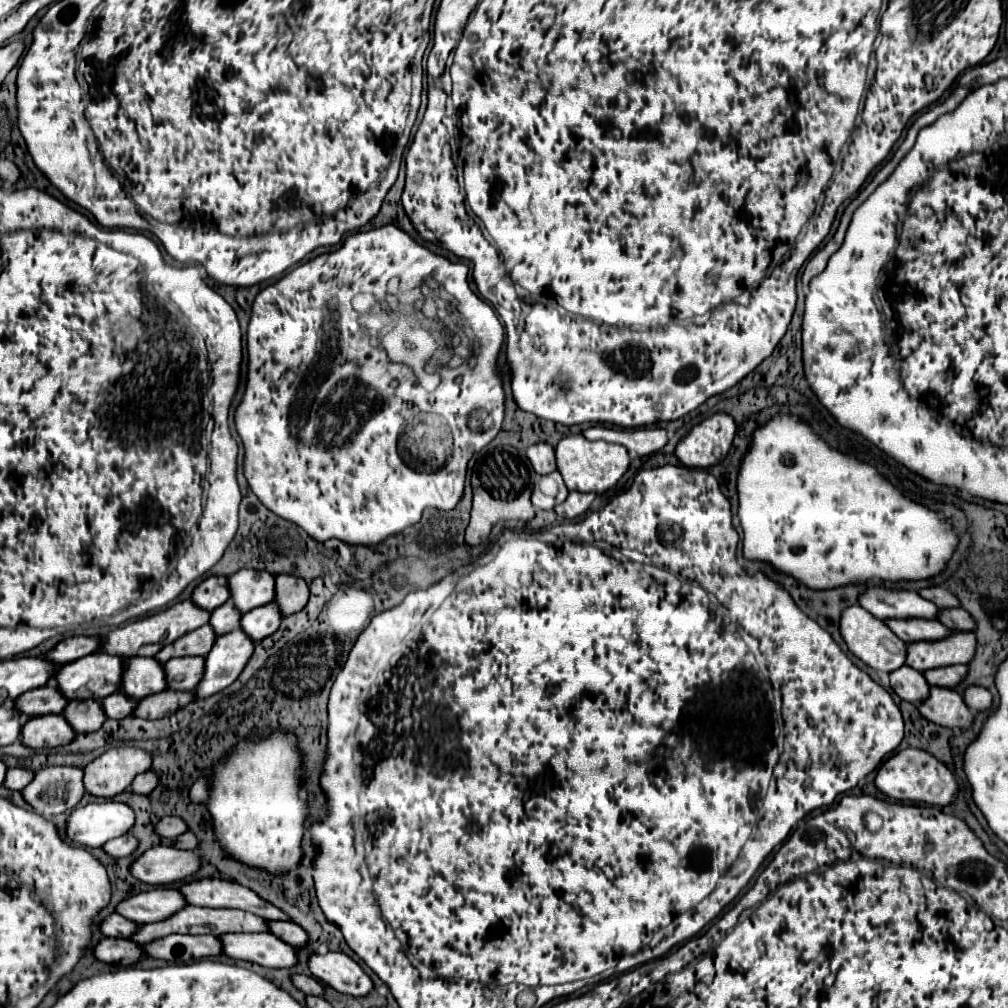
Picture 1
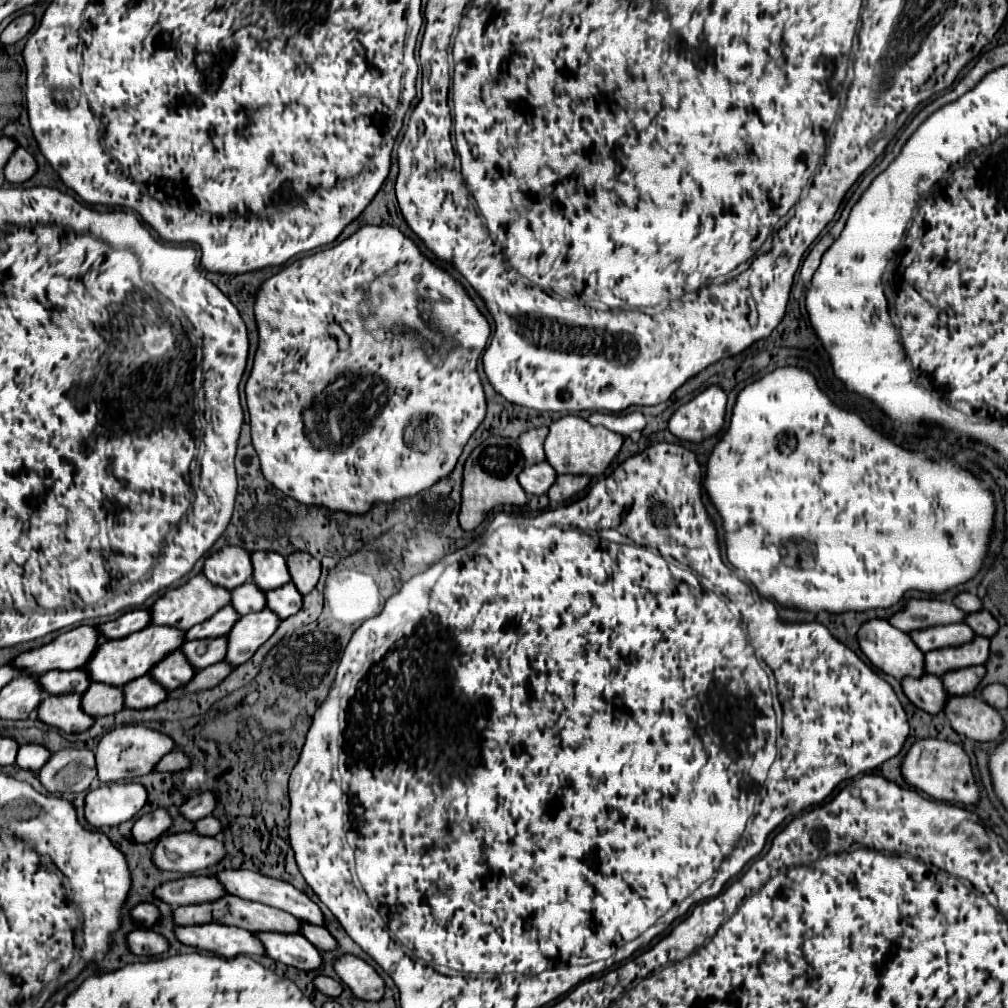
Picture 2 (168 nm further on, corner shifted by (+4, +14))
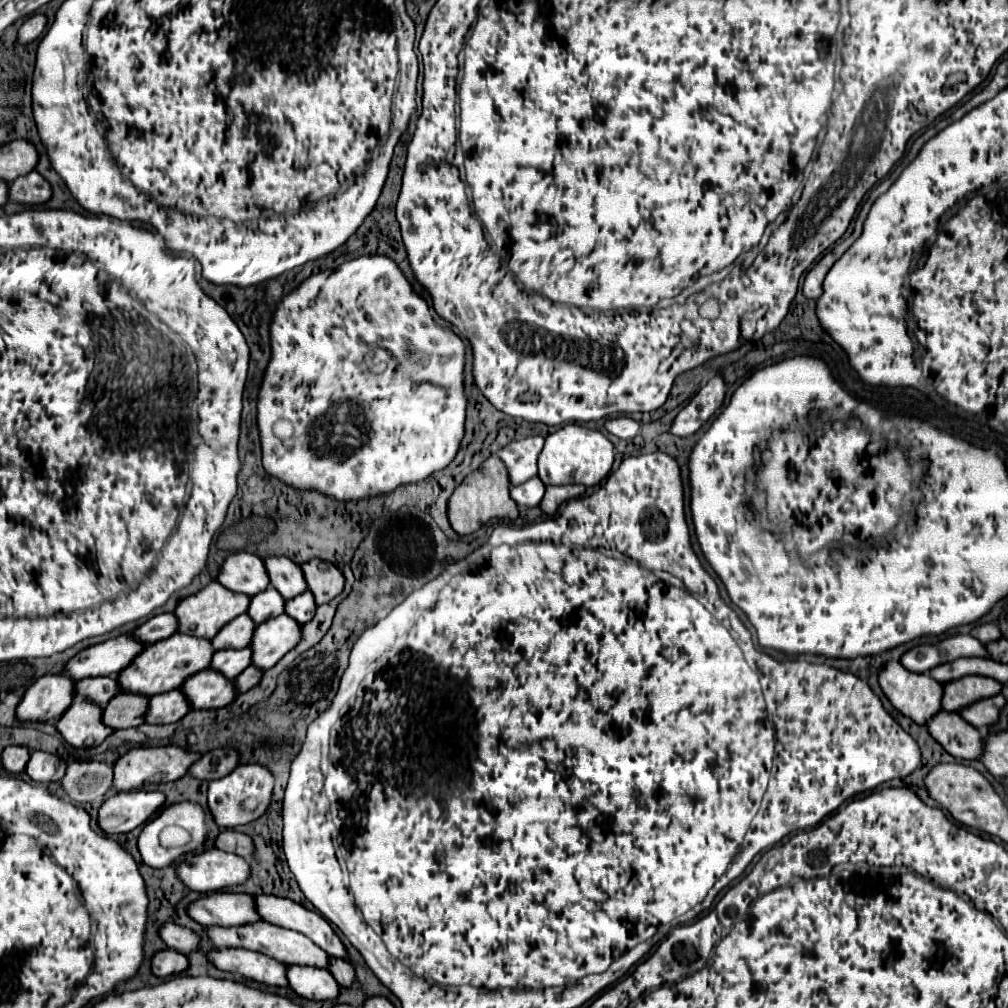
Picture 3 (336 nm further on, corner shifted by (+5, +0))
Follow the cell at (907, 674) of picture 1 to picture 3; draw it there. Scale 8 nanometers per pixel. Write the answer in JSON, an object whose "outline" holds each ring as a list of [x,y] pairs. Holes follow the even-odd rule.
{"outline":[[[939,710],[933,718],[927,720],[929,734],[955,758],[973,760],[981,756],[981,740],[983,734],[971,726],[969,722],[961,720],[957,712]]]}

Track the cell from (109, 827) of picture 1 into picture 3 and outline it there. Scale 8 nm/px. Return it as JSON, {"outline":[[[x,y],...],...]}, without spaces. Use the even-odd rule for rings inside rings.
{"outline":[[[119,792],[101,804],[97,824],[105,834],[125,834],[147,822],[163,802],[161,792]]]}

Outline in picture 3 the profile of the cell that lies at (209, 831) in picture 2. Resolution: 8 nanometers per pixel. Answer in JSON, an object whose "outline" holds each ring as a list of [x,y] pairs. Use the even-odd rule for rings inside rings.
{"outline":[[[225,830],[215,838],[215,848],[221,848],[223,852],[233,852],[237,856],[243,856],[249,860],[253,854],[253,842],[247,834],[241,834],[237,830]]]}

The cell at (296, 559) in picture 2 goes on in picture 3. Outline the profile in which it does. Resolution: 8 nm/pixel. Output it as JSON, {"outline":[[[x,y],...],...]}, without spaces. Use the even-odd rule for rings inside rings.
{"outline":[[[311,560],[301,564],[307,588],[313,592],[315,604],[327,604],[329,600],[333,600],[337,594],[341,594],[343,590],[343,574],[337,566],[333,566],[331,562],[321,562],[321,560]]]}

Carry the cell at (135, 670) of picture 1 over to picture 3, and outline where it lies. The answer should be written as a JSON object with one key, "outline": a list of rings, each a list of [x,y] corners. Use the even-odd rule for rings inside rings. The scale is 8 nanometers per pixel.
{"outline":[[[201,670],[191,674],[181,684],[181,692],[193,708],[221,708],[233,702],[233,682],[215,670]]]}

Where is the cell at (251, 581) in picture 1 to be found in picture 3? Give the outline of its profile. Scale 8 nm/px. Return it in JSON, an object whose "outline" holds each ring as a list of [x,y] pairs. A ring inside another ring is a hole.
{"outline":[[[267,558],[265,560],[265,570],[269,574],[269,580],[271,580],[271,586],[285,598],[295,598],[299,596],[301,592],[305,592],[305,578],[301,576],[301,568],[299,564],[291,562],[289,558]]]}

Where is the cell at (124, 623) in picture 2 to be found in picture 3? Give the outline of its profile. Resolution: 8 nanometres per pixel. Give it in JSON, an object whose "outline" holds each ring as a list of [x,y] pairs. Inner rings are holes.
{"outline":[[[159,614],[159,616],[153,616],[151,620],[147,620],[145,624],[137,626],[131,632],[131,636],[143,644],[153,644],[157,640],[169,638],[171,634],[175,634],[175,630],[177,630],[175,616],[173,614]]]}

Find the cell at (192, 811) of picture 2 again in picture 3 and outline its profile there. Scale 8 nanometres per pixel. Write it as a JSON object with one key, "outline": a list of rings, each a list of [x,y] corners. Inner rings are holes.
{"outline":[[[255,764],[235,768],[225,778],[213,780],[211,792],[209,792],[209,810],[213,814],[215,824],[223,826],[223,828],[235,828],[235,826],[243,826],[243,824],[249,824],[251,820],[259,818],[269,806],[271,790],[273,790],[271,772],[267,768],[261,768]]]}

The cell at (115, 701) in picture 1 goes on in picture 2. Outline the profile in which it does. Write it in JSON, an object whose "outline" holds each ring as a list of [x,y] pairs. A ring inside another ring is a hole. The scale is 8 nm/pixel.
{"outline":[[[150,676],[136,678],[134,682],[128,682],[124,686],[126,708],[136,708],[136,710],[150,708],[150,706],[164,702],[166,694],[168,694],[168,690],[164,686],[160,686],[156,680],[152,680]]]}

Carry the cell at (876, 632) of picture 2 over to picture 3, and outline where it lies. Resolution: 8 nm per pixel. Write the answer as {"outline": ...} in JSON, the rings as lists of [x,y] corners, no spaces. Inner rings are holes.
{"outline":[[[889,660],[881,666],[879,686],[899,712],[921,726],[941,710],[941,684],[929,674],[903,668],[899,660]]]}

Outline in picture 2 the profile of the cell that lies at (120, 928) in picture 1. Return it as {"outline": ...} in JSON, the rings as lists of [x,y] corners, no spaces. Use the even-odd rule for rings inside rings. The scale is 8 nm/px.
{"outline":[[[150,902],[138,904],[130,914],[132,914],[132,918],[134,918],[140,926],[144,926],[144,928],[152,928],[152,926],[160,920],[160,910],[158,910],[154,904],[150,904]]]}

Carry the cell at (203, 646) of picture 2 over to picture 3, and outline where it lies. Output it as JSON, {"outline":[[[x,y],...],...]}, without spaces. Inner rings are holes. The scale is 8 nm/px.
{"outline":[[[243,648],[243,650],[217,650],[213,654],[213,660],[211,660],[209,668],[231,680],[233,676],[237,676],[237,672],[241,672],[243,668],[249,666],[249,654],[251,654],[249,648]]]}

